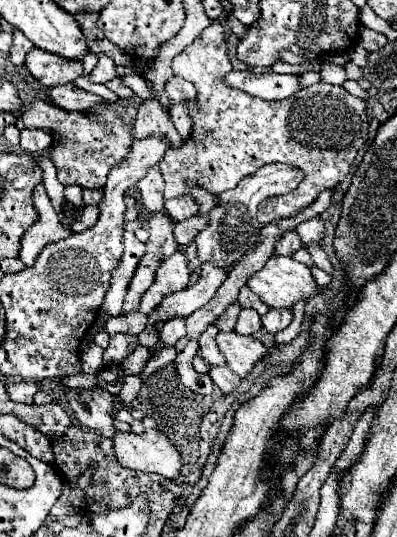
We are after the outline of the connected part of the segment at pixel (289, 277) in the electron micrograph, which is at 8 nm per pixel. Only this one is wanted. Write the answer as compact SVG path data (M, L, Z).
M272 255L246 283L268 307L292 307L294 303L318 293L312 273L292 257Z

